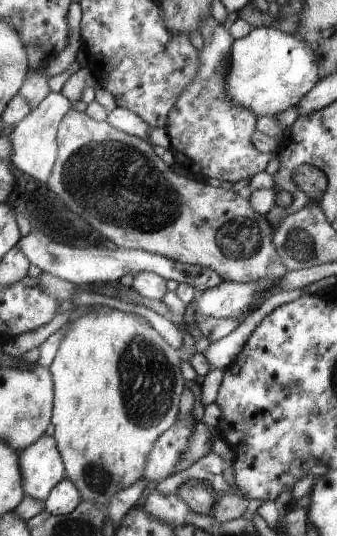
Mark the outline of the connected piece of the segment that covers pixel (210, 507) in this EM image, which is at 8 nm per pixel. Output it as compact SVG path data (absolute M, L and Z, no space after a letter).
M194 478L180 484L175 491L196 513L213 516L214 506L222 493L216 493L207 481Z

